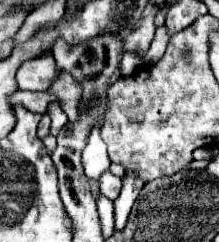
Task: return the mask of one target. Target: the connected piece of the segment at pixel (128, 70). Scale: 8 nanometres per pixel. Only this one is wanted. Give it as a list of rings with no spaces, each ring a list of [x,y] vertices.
[[[126,52],[120,61],[120,74],[122,76],[131,76],[135,74],[143,65],[141,60],[138,60],[134,54]]]

